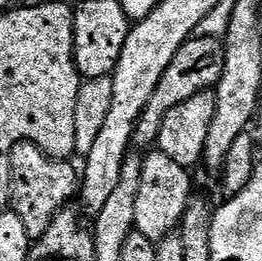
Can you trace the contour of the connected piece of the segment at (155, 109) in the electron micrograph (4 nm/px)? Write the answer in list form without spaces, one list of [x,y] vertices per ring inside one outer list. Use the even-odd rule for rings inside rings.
[[[204,36],[186,40],[181,50],[177,50],[173,62],[169,62],[169,70],[161,74],[161,82],[157,82],[157,90],[153,90],[153,98],[149,98],[149,106],[145,106],[135,127],[134,143],[154,145],[159,138],[163,115],[173,110],[173,106],[185,102],[185,98],[193,98],[193,94],[214,89],[216,82],[221,78],[224,66],[225,50],[219,40]]]

